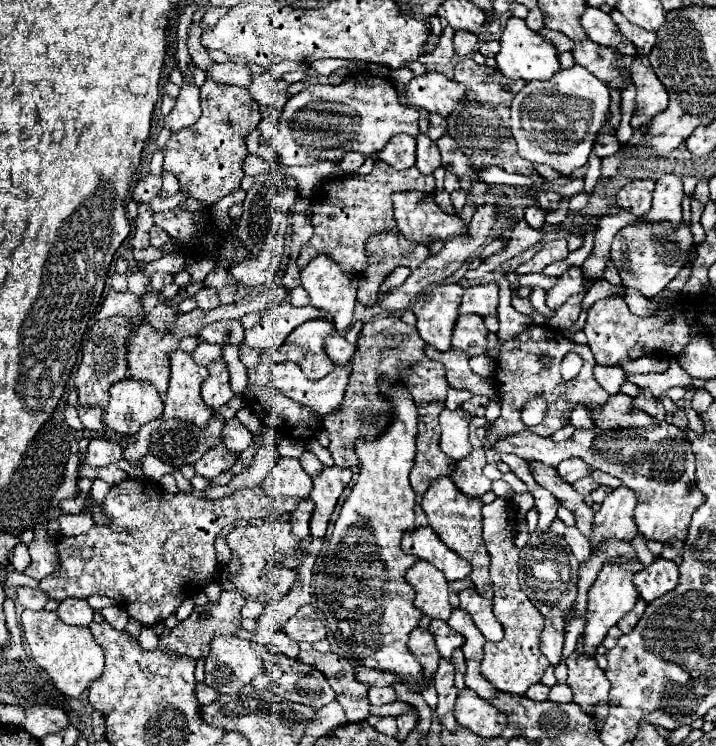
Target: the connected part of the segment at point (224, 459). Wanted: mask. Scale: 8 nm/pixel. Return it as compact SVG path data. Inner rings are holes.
M218 445L210 451L204 453L204 457L200 461L196 461L196 473L206 477L206 479L212 479L228 469L232 469L232 465L238 461L238 453L228 453L228 449L224 445Z

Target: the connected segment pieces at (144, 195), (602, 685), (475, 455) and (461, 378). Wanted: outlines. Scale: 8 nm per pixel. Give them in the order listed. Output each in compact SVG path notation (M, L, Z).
M148 173L144 179L140 179L134 187L134 193L132 197L140 203L148 203L152 197L156 197L162 189L162 175L154 175L154 173Z
M574 651L568 659L568 687L574 693L574 703L584 709L590 717L596 719L596 729L602 727L606 719L606 711L596 711L598 705L608 703L608 691L610 691L610 681L606 679L604 671L596 665L594 657L582 655Z
M474 449L466 459L462 459L452 473L456 487L468 497L482 497L490 491L490 479L484 477L482 469L486 465L484 449Z
M430 345L424 347L424 353L434 359L440 361L446 367L446 381L452 389L466 389L472 395L484 395L488 399L496 397L496 389L492 379L484 379L480 375L476 375L470 365L468 365L468 355L464 351L458 349L448 349L448 351L438 351L432 349Z

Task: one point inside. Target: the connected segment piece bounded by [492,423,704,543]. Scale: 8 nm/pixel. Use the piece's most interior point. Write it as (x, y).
(657, 463)

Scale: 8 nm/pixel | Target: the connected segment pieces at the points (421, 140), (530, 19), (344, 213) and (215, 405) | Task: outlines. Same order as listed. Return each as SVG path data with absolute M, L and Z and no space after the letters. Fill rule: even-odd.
M418 135L418 151L416 151L416 167L420 173L430 175L434 169L440 167L440 151L436 149L436 143L428 139L426 135Z
M536 7L536 9L530 9L530 13L528 13L528 17L526 17L526 23L528 23L528 27L532 29L532 31L538 31L538 29L542 29L544 27L544 21L542 21L542 11Z
M344 175L326 183L326 193L312 205L312 239L302 247L298 257L298 267L304 269L308 261L318 255L330 255L344 271L360 273L366 269L364 243L370 235L392 229L396 225L392 201L376 185L368 187L368 181L360 175Z
M224 359L210 363L208 371L210 371L210 377L202 385L202 397L212 411L218 411L234 397L234 391L230 387L230 375Z

